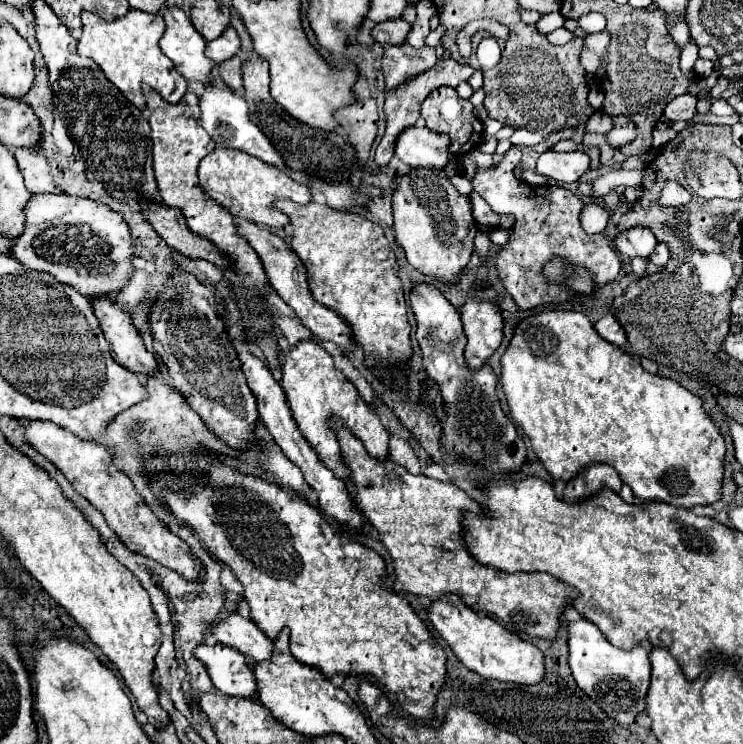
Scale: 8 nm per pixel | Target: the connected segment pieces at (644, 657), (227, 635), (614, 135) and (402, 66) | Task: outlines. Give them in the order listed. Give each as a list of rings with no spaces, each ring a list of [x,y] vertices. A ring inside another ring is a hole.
[[[586,619],[566,625],[568,629],[568,663],[578,687],[592,697],[620,725],[628,725],[644,711],[646,691],[650,685],[650,659],[642,645],[632,651],[618,649],[606,641],[596,625]]]
[[[232,611],[226,619],[214,623],[212,635],[216,641],[242,651],[246,657],[252,659],[252,663],[268,659],[274,647],[264,631],[250,617],[242,617],[240,611]]]
[[[618,115],[614,117],[614,129],[606,137],[608,137],[608,143],[612,143],[612,147],[618,149],[636,139],[636,125],[628,117]]]
[[[394,45],[384,51],[382,57],[382,73],[386,81],[386,89],[396,89],[404,85],[408,79],[414,79],[416,75],[428,71],[432,65],[436,65],[438,57],[432,47],[414,49],[412,45]]]

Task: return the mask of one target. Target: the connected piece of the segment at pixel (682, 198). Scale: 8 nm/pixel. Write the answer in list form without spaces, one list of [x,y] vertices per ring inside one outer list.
[[[668,181],[660,199],[658,199],[658,203],[674,205],[674,207],[676,207],[676,203],[688,203],[688,201],[690,201],[690,193],[676,181]]]

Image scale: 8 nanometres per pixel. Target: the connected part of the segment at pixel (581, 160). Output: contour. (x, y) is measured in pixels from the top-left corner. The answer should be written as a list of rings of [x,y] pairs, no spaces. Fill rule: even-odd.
[[[548,149],[538,157],[536,173],[554,179],[558,185],[576,183],[590,169],[590,157],[584,151],[558,153]]]

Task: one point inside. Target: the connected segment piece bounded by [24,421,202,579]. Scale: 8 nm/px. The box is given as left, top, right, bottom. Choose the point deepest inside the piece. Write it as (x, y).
(87, 465)

